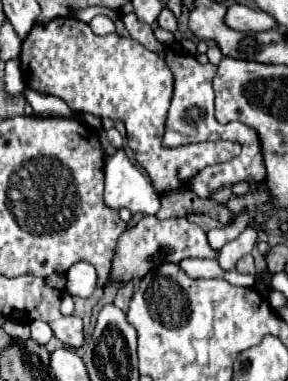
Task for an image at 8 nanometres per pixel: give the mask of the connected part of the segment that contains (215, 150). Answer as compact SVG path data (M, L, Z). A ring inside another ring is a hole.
M73 16L53 18L45 26L35 24L23 40L21 66L29 88L65 100L73 112L121 120L127 130L129 148L137 154L139 166L145 168L159 194L187 186L187 180L195 172L217 162L227 162L241 152L241 146L229 140L199 142L173 150L161 146L173 94L173 72L159 54L133 38L123 38L115 32L95 36L89 24Z

